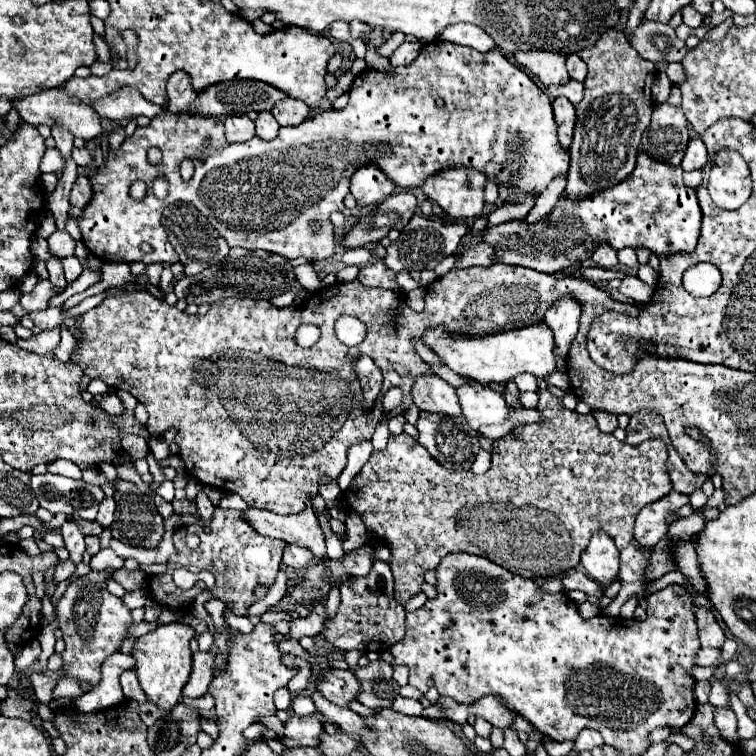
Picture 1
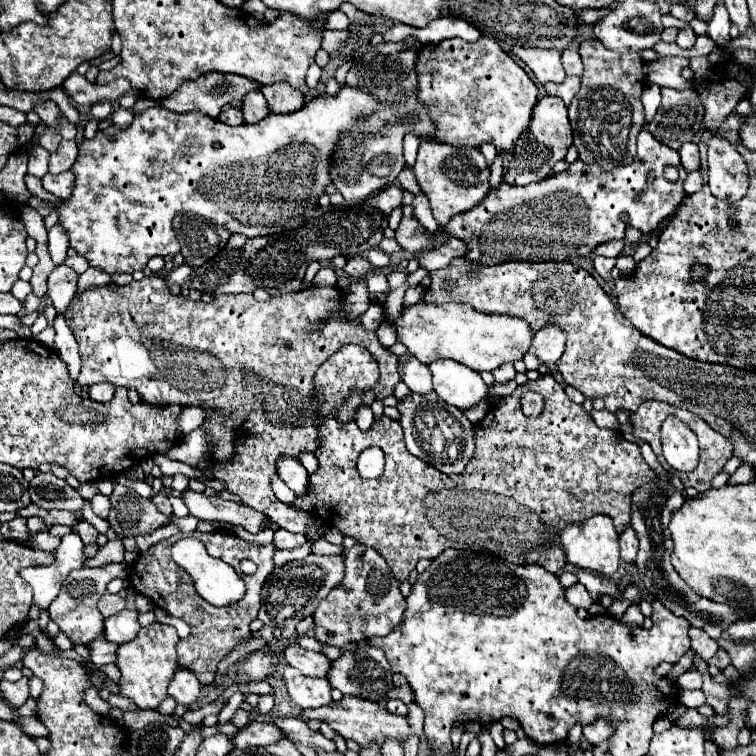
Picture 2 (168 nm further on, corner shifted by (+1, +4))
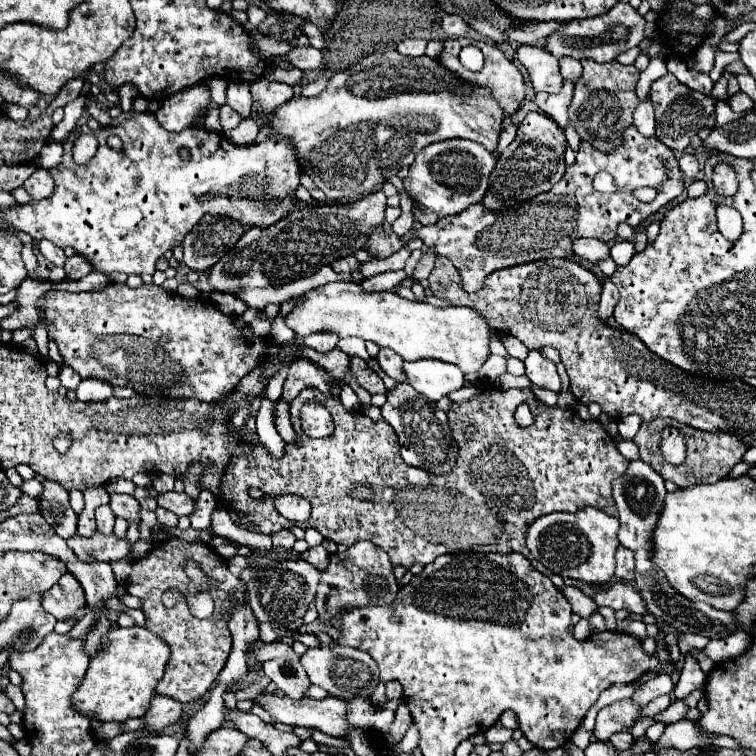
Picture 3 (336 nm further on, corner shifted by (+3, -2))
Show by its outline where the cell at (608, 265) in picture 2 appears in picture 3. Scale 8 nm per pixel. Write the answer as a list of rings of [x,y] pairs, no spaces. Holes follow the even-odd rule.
[[[603,281],[603,291],[601,291],[601,299],[599,299],[599,319],[605,323],[613,309],[617,305],[617,287],[613,287],[613,283]]]

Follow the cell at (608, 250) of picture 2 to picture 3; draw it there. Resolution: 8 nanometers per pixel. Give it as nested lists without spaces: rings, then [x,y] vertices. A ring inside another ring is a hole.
[[[575,239],[571,249],[575,255],[579,255],[591,263],[599,263],[609,257],[609,245],[597,241],[597,239]]]

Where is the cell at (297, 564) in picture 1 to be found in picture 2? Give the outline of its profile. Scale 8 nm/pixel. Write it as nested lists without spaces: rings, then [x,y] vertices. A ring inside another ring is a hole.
[[[285,529],[275,531],[277,549],[295,549],[295,547],[301,547],[305,541],[307,541],[307,537],[299,537],[297,533],[293,535],[293,533],[287,533]]]

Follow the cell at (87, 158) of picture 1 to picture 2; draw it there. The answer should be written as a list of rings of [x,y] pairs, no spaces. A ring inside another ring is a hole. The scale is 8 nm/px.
[[[61,141],[57,153],[51,155],[49,173],[57,175],[61,171],[71,169],[71,165],[75,163],[75,157],[77,157],[77,143],[75,141]]]

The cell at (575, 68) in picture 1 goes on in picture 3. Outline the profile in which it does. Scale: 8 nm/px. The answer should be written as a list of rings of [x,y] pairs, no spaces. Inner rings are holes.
[[[563,57],[563,59],[559,59],[559,65],[561,65],[563,79],[569,79],[569,81],[575,83],[581,77],[581,63],[579,61],[569,59],[569,57]]]

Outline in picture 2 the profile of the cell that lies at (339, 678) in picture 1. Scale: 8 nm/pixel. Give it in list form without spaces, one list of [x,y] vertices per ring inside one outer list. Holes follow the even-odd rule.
[[[289,645],[283,651],[287,663],[295,669],[299,669],[307,677],[317,677],[317,679],[327,679],[331,671],[331,659],[325,657],[323,653],[315,651],[305,651],[299,645]]]

